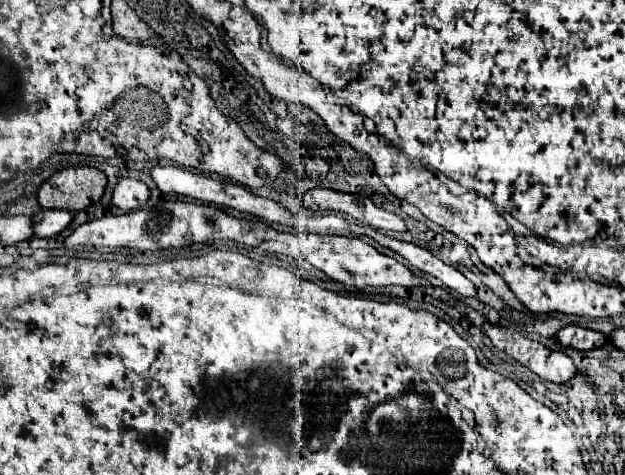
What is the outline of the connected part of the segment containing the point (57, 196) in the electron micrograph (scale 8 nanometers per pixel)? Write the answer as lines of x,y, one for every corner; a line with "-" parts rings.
76,166
50,176
38,190
42,208
58,208
80,212
96,204
106,188
106,174
98,168

